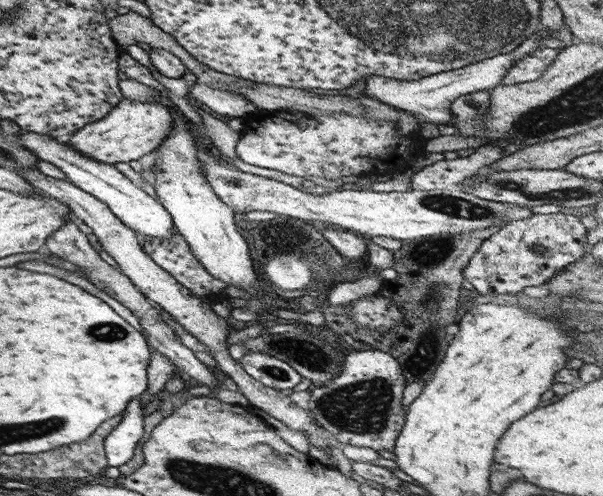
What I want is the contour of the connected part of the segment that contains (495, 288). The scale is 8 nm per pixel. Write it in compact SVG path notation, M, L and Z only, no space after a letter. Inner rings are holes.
M533 214L531 218L518 220L500 227L497 232L481 243L480 248L462 268L462 277L474 290L484 294L521 294L523 288L540 286L564 270L566 265L580 259L586 249L587 232L578 218L568 214Z

